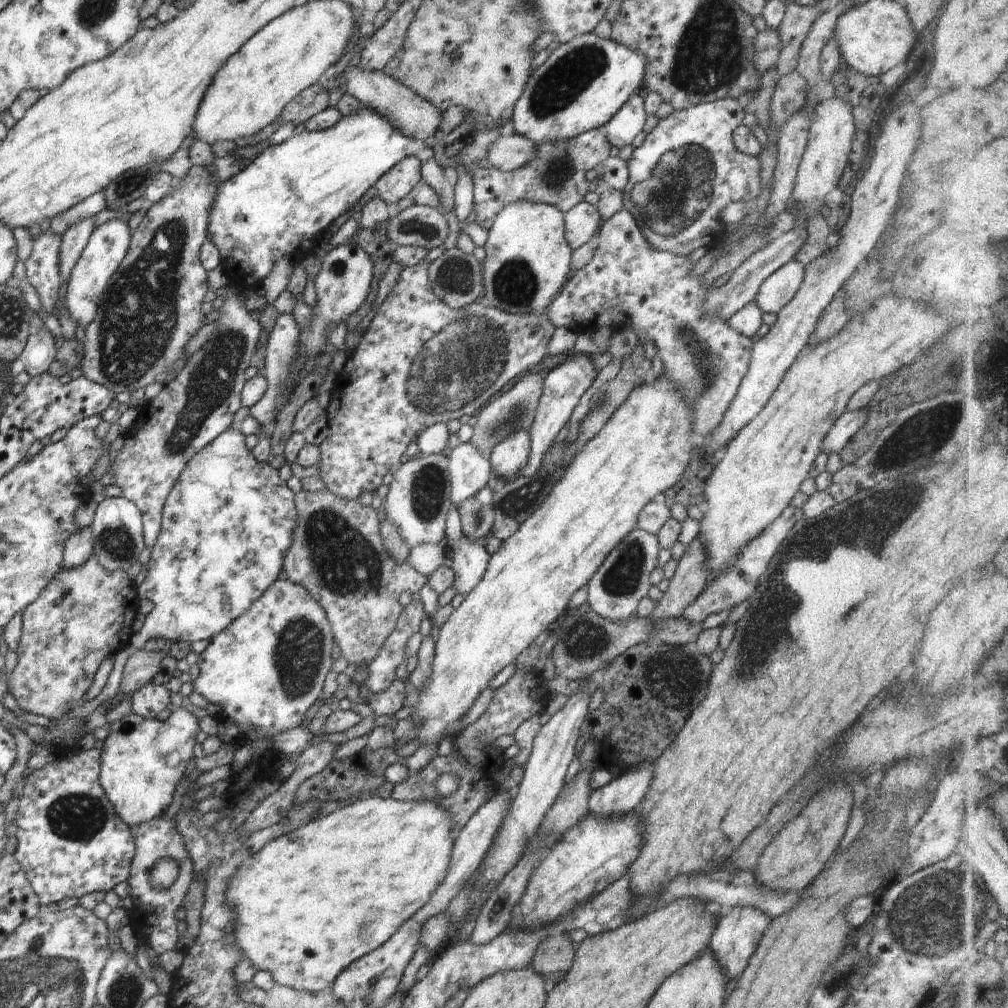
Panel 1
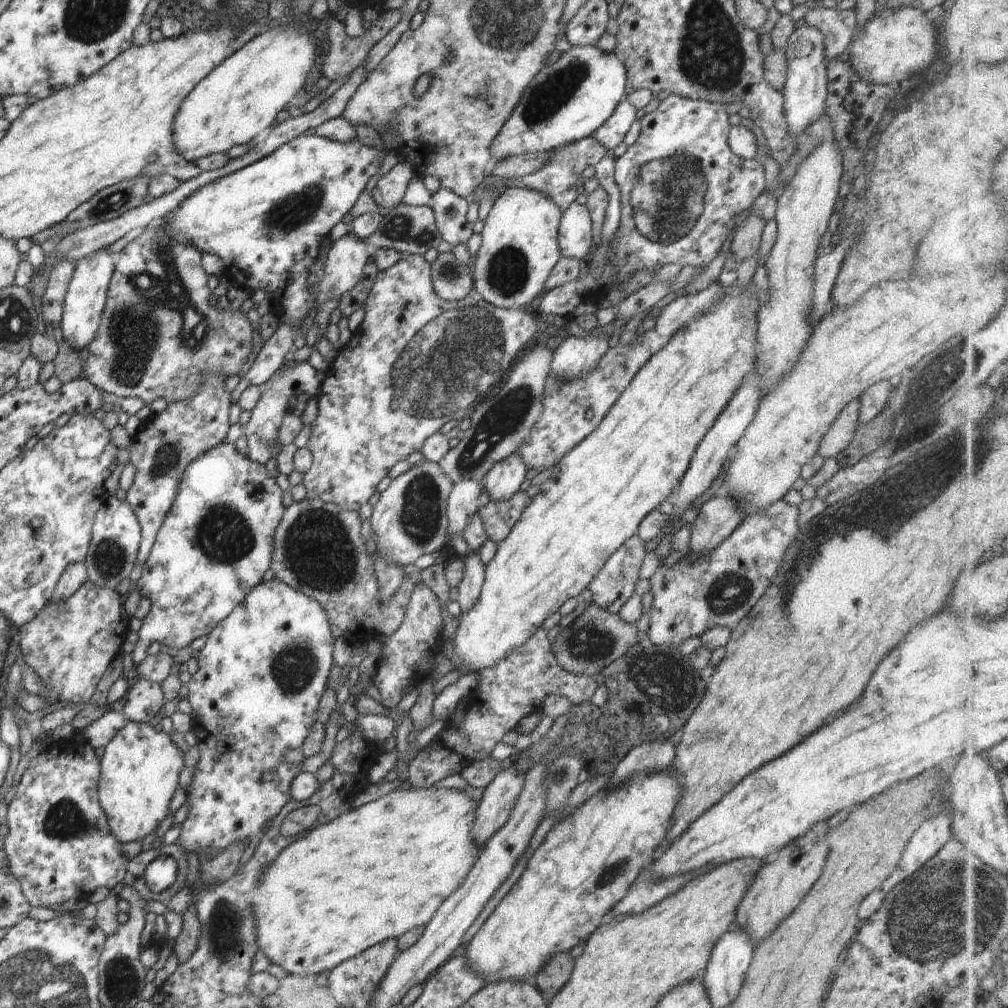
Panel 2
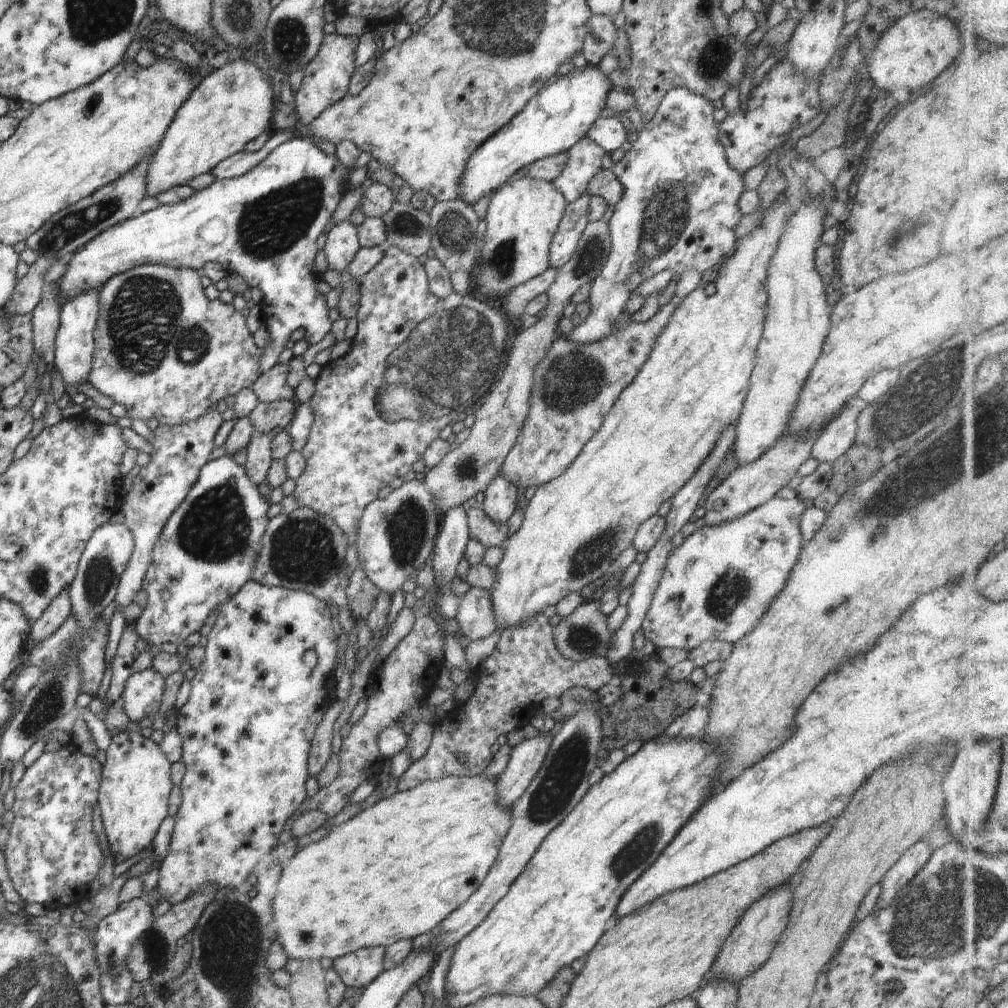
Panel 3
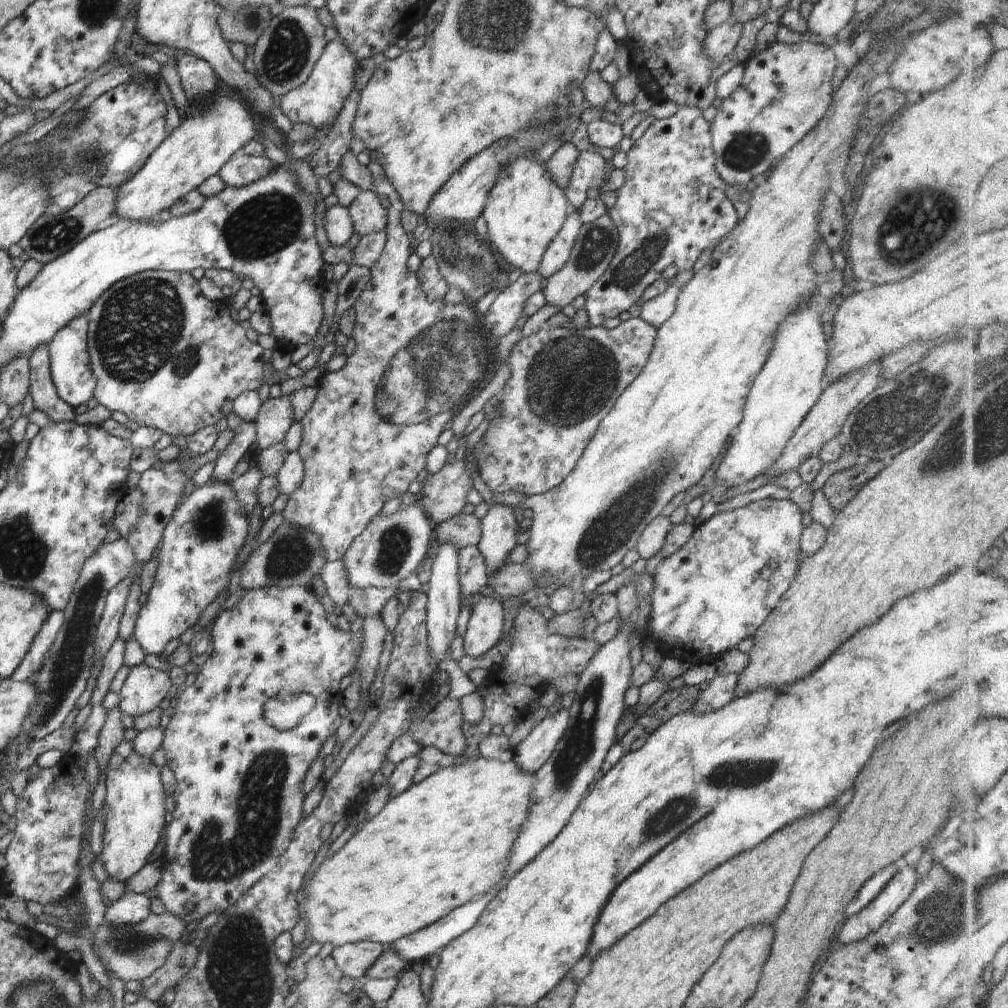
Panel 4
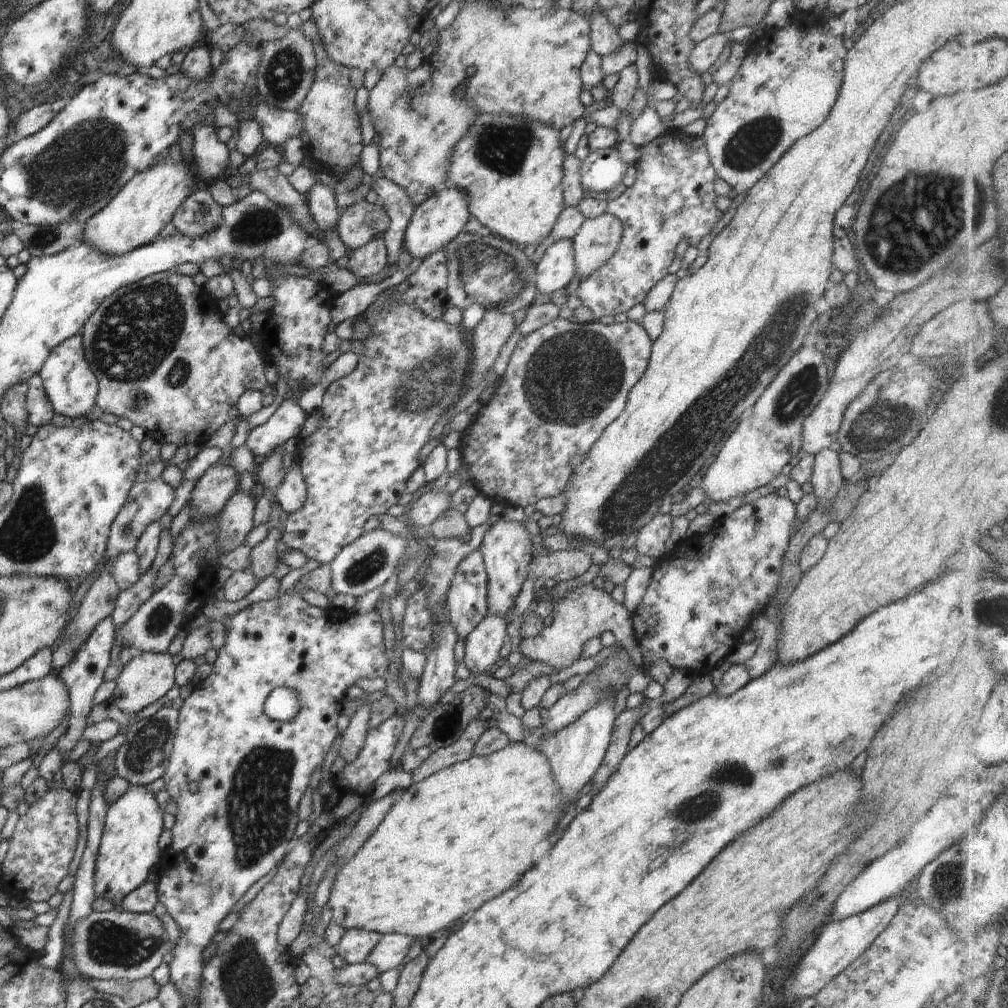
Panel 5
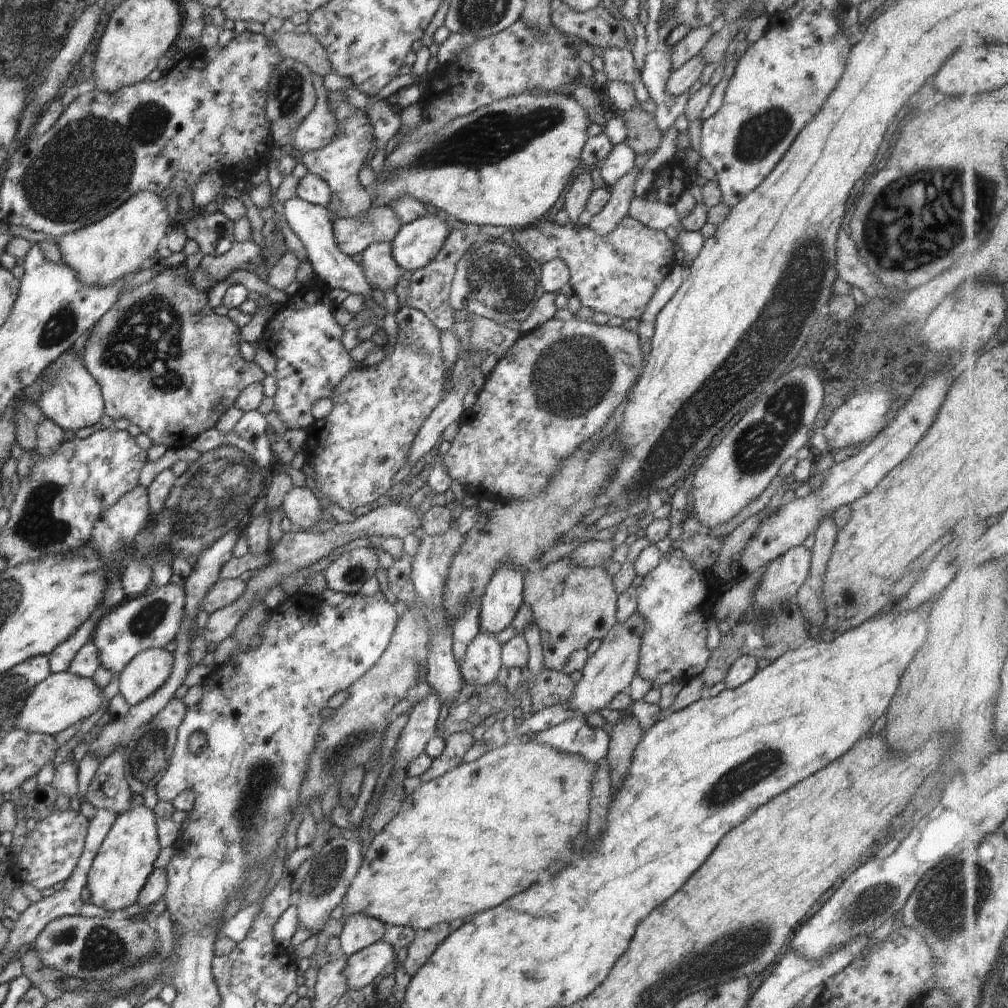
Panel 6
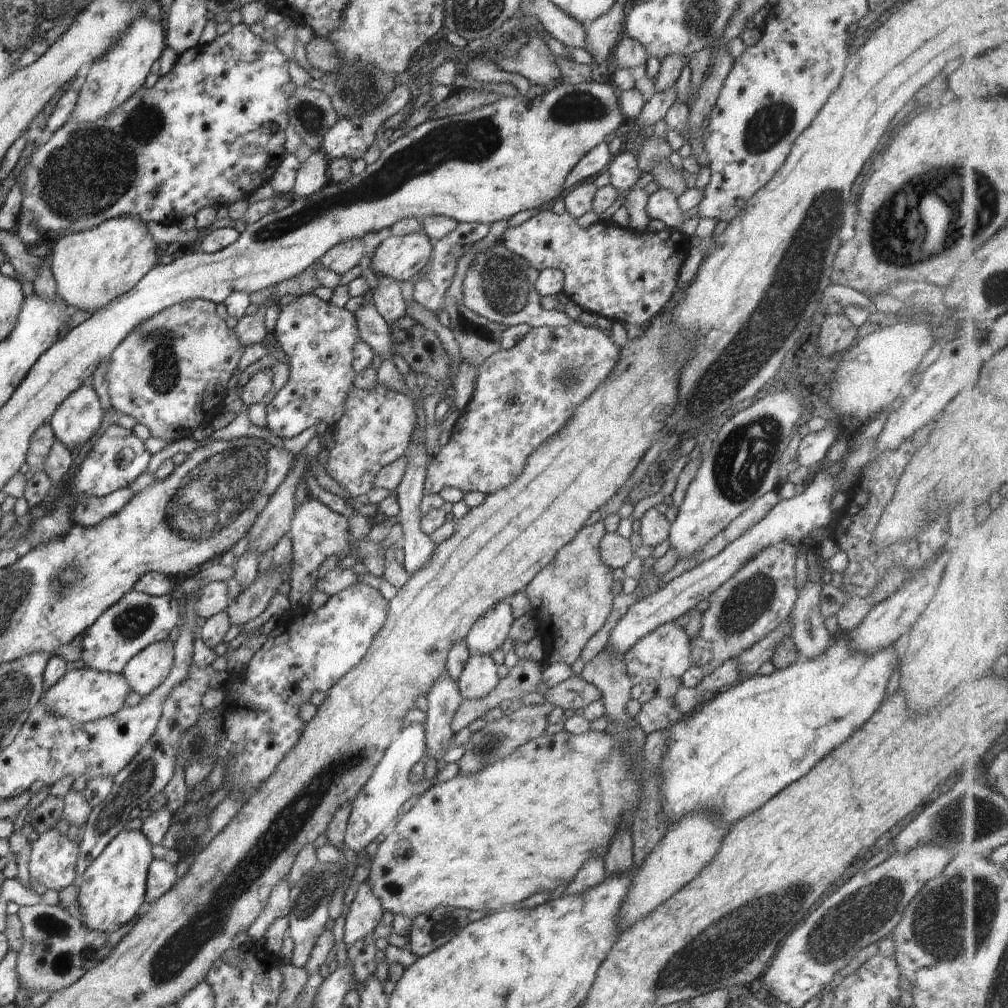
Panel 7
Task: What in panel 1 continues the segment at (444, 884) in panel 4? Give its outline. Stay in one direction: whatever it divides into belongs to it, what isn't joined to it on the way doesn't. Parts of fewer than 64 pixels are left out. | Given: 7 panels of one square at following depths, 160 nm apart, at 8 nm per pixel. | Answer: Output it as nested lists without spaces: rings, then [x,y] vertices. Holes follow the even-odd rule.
[[[368,796],[366,800],[360,799],[349,806],[328,814],[328,816],[314,818],[306,826],[300,826],[300,828],[272,840],[264,848],[260,848],[247,861],[243,861],[238,866],[236,874],[228,880],[228,888],[226,888],[224,896],[226,896],[226,902],[228,902],[230,910],[236,916],[234,930],[232,930],[234,932],[232,934],[234,944],[236,944],[236,948],[240,948],[242,956],[248,958],[258,971],[270,972],[276,984],[298,990],[298,992],[312,992],[312,994],[322,992],[324,988],[332,986],[334,980],[346,968],[349,968],[350,964],[354,964],[356,960],[385,944],[414,912],[418,912],[430,900],[430,896],[434,894],[438,884],[442,884],[442,880],[448,872],[455,836],[456,832],[452,832],[450,814],[446,810],[442,810],[440,806],[436,806],[434,802],[428,802],[428,800],[396,801],[391,797],[382,799]]]

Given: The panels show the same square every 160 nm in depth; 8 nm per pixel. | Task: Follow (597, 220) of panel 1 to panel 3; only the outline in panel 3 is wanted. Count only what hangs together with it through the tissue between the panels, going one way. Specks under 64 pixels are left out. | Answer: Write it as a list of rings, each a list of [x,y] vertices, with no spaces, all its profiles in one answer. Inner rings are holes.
[[[584,193],[578,200],[567,204],[550,245],[549,266],[553,269],[564,266],[576,250],[580,235],[589,223],[587,214],[591,198],[590,193]]]

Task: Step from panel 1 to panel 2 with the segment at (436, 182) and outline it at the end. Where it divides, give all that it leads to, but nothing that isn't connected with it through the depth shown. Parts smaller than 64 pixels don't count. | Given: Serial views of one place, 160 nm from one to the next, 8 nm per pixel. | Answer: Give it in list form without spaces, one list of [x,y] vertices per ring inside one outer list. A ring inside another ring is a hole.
[[[440,188],[431,198],[429,206],[434,211],[442,240],[448,242],[451,250],[458,244],[466,245],[473,234],[471,222],[466,219],[468,201],[450,192],[450,189]]]

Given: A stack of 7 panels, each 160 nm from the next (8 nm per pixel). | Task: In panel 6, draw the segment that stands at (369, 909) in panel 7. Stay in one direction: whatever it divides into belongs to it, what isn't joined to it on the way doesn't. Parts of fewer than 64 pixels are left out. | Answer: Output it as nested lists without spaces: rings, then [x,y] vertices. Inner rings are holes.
[[[354,913],[344,919],[339,939],[346,957],[382,940],[385,924],[364,913]]]

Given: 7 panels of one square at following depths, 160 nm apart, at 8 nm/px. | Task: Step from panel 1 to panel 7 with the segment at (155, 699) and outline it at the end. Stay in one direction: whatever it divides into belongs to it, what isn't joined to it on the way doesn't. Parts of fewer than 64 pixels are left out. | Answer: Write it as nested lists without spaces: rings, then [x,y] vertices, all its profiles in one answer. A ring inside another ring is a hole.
[[[166,639],[143,648],[124,667],[122,674],[132,691],[148,696],[168,678],[174,664],[174,643]]]

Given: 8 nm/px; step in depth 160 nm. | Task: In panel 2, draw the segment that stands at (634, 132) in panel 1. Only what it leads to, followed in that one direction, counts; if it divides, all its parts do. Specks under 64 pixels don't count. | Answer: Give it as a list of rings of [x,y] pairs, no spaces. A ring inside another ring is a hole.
[[[622,99],[610,118],[602,124],[593,134],[593,137],[607,149],[614,149],[622,144],[626,132],[630,130],[632,122],[636,119],[636,109],[626,100]]]

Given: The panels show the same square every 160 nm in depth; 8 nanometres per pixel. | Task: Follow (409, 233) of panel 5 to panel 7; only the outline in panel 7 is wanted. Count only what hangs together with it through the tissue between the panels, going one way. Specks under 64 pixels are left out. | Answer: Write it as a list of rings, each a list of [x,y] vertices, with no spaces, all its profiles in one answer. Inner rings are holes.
[[[424,232],[408,236],[390,235],[375,248],[372,260],[365,263],[376,274],[377,278],[386,277],[402,284],[404,280],[410,281],[413,276],[422,272],[425,266],[429,264],[433,254],[433,241]]]

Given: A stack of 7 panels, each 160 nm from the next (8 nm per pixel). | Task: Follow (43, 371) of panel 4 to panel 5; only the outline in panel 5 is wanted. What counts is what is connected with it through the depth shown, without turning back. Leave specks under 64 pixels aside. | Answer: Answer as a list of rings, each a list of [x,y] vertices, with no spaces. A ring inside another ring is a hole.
[[[39,373],[27,380],[27,422],[31,429],[50,425],[55,412],[46,396]]]

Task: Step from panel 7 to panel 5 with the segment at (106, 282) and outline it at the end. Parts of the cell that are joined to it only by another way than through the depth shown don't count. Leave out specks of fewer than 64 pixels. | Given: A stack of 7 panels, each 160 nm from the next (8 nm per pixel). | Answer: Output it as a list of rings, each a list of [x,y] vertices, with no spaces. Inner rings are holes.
[[[168,158],[138,173],[100,212],[83,224],[82,242],[110,256],[125,255],[152,243],[158,238],[160,230],[172,222],[179,204],[190,196],[192,185],[198,180],[193,170],[189,170],[190,165],[193,166],[193,162],[186,163],[184,158],[180,163]]]

